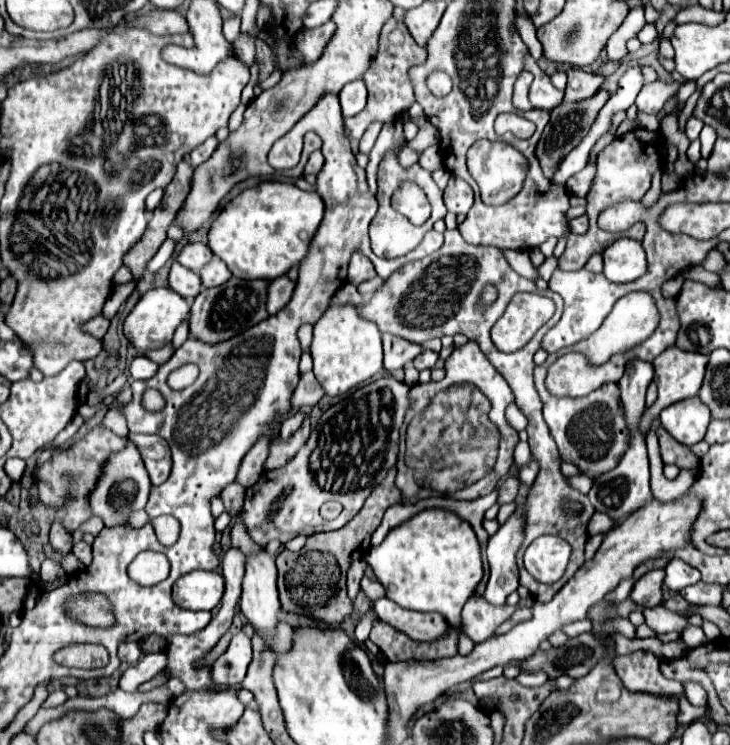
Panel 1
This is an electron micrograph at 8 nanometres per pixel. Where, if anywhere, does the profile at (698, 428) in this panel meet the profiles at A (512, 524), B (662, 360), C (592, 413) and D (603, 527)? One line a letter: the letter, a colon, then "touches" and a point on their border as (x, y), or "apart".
A: apart
B: touches (676, 402)
C: apart
D: apart

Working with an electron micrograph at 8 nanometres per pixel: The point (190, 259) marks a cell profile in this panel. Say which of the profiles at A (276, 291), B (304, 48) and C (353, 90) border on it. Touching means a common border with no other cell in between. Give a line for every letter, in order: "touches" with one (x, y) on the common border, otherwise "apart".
A: apart
B: apart
C: apart

